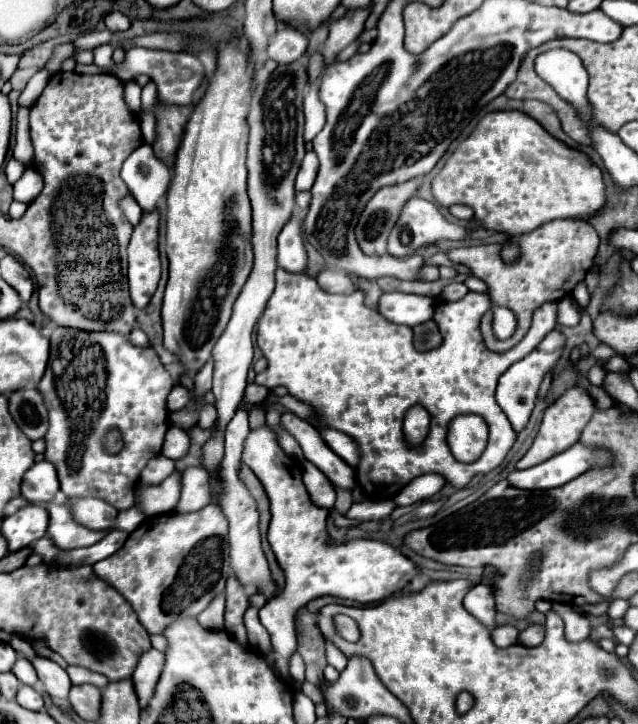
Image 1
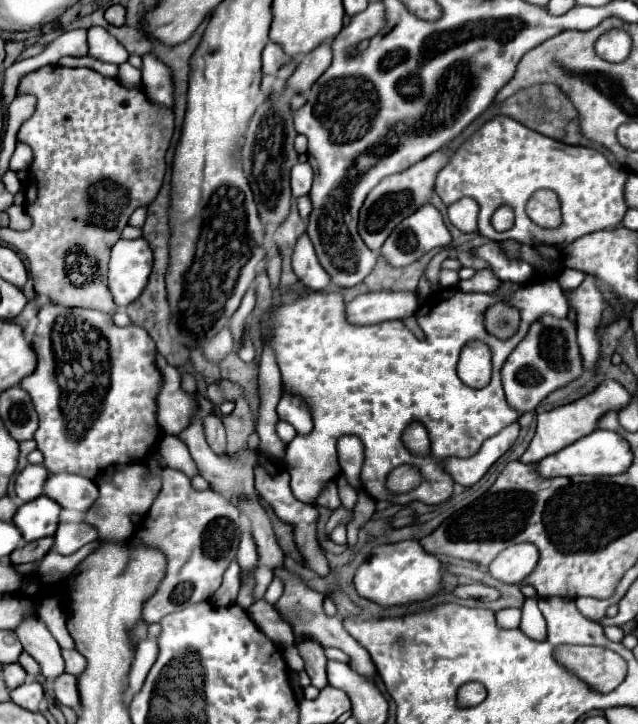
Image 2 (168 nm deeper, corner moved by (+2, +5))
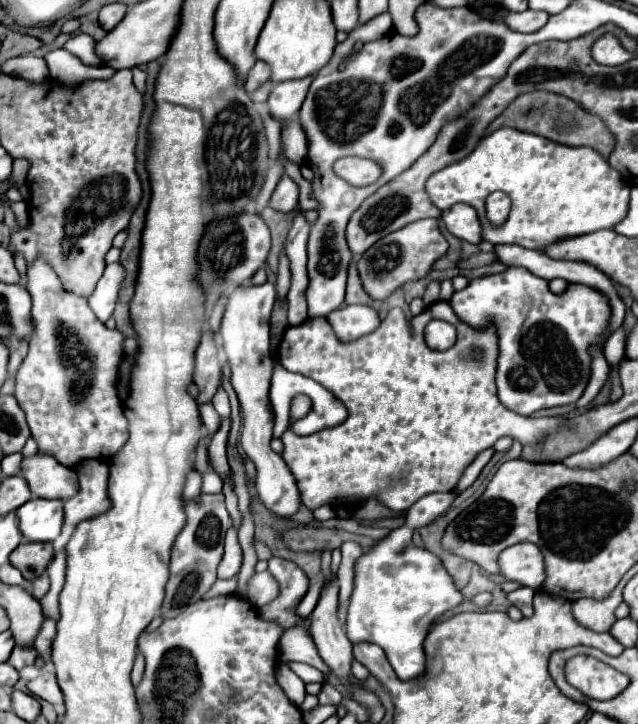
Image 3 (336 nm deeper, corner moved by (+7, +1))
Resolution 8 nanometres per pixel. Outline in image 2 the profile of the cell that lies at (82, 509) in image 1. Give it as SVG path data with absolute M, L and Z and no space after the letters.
M51 472L43 492L63 508L71 508L79 512L89 510L89 506L97 500L99 494L93 480L71 472L61 472L61 474Z

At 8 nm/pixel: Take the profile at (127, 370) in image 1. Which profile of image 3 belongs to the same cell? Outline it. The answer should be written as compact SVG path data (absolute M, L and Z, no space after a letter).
M38 258L36 262L32 262L28 266L28 292L32 296L32 322L34 322L34 330L30 334L28 340L28 356L24 358L24 362L20 364L18 372L16 372L16 400L20 404L20 408L26 412L26 420L28 426L32 430L32 438L38 444L38 450L42 450L42 454L50 454L52 458L56 458L60 464L64 464L66 468L74 468L80 460L84 458L94 458L94 460L110 460L126 442L128 442L128 418L124 416L122 410L122 400L118 398L118 372L120 372L120 364L124 358L124 346L122 342L126 340L118 330L108 330L98 318L96 314L90 310L86 298L78 298L76 294L70 294L66 290L62 290L62 284L58 282L58 276L54 274L54 270L50 266L46 266L46 262L42 262L42 258Z

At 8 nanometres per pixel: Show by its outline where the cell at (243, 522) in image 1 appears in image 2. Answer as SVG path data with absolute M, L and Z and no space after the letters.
M197 410L189 422L189 426L179 434L179 438L187 444L191 458L195 460L199 474L211 482L211 488L225 494L227 498L231 498L235 502L235 496L239 494L255 494L255 486L253 486L253 468L257 464L257 454L251 450L245 450L239 456L217 456L207 444L205 434L203 434L203 414L201 410Z

